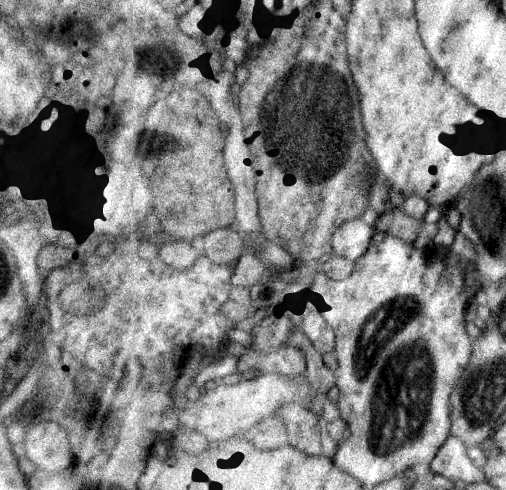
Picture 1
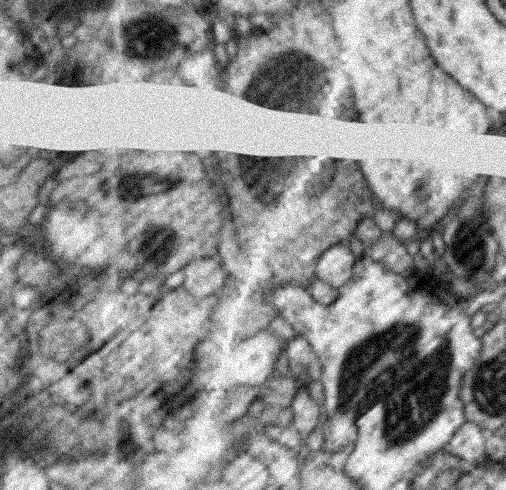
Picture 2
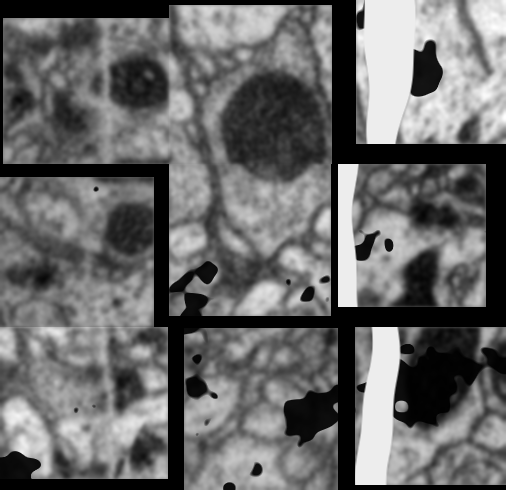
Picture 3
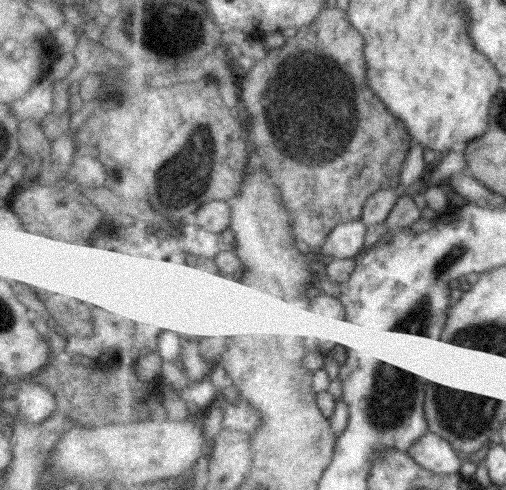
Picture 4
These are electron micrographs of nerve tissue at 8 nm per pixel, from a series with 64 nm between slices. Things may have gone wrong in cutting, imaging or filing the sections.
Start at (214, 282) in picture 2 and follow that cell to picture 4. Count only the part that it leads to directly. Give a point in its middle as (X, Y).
(215, 217)

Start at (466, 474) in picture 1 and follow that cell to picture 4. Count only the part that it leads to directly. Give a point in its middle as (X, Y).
(435, 453)

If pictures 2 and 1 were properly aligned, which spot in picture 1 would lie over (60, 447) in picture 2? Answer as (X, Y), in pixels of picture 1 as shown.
(80, 400)

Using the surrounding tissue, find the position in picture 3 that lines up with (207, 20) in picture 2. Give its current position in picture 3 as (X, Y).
(182, 56)

